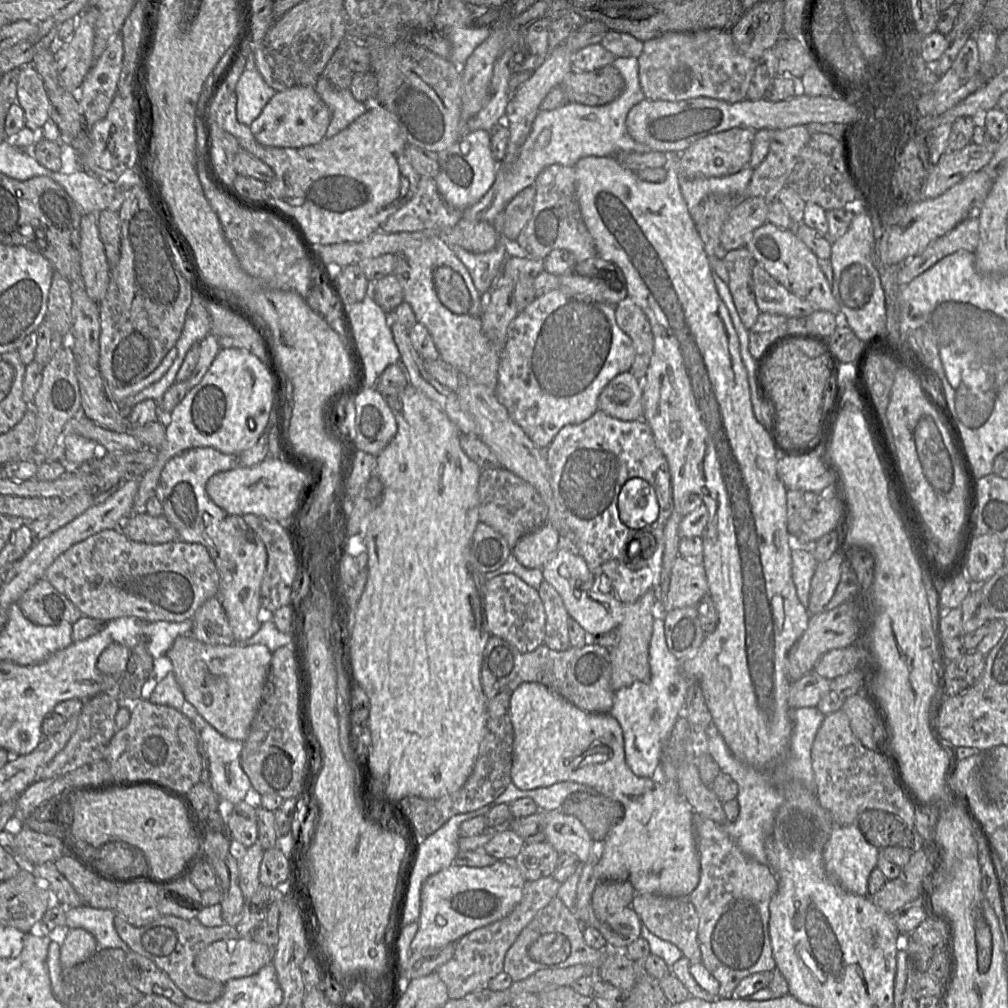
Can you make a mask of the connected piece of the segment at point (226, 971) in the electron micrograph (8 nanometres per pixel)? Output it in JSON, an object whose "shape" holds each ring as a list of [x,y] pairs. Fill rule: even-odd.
{"shape":[[[245,938],[238,940],[219,940],[201,950],[194,960],[196,972],[210,980],[226,983],[231,979],[249,977],[262,967],[272,963],[274,947]]]}

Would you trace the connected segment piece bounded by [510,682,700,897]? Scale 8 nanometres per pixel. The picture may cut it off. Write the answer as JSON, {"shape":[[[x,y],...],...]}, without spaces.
{"shape":[[[524,682],[511,696],[510,717],[514,729],[511,779],[515,786],[528,790],[560,781],[575,781],[624,806],[623,819],[603,840],[603,852],[595,865],[598,882],[629,881],[635,892],[669,897],[686,897],[696,889],[700,881],[700,861],[693,832],[695,811],[676,781],[661,781],[659,776],[639,777],[631,771],[625,760],[622,728],[611,714],[586,712],[539,682]]]}

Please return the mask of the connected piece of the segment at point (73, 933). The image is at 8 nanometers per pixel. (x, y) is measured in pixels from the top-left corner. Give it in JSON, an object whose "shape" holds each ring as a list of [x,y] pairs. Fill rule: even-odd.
{"shape":[[[70,928],[63,944],[60,945],[62,969],[85,961],[96,951],[97,943],[91,933],[82,928]]]}

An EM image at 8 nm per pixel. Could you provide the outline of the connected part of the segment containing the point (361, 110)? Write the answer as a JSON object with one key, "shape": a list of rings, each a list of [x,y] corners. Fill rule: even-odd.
{"shape":[[[323,75],[318,79],[315,90],[331,112],[331,121],[325,135],[327,139],[337,135],[366,113],[366,105],[354,98],[350,88],[338,89]]]}

